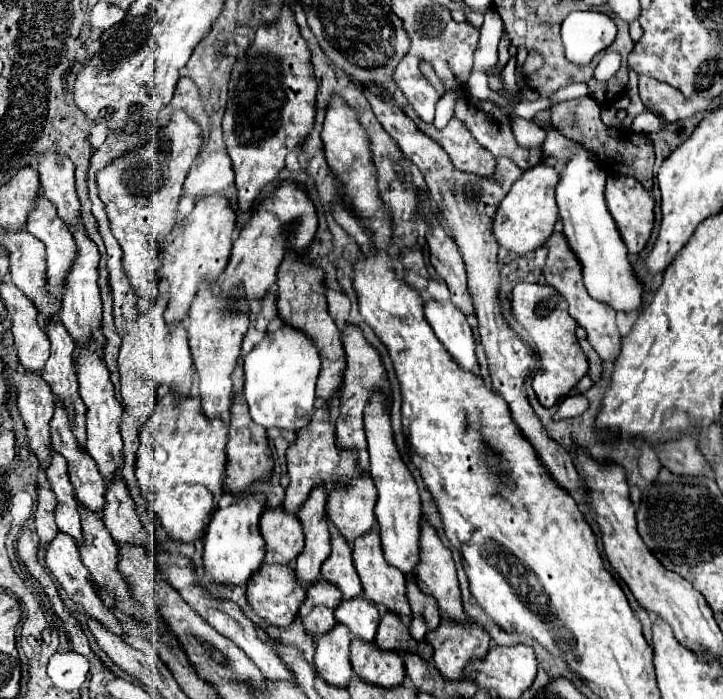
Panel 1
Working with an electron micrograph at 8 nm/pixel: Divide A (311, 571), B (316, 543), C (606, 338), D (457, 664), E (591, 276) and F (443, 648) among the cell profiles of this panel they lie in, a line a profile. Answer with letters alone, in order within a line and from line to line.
A B
C
D F
E

